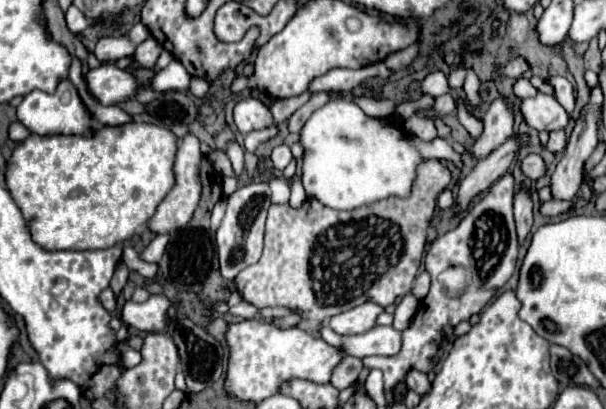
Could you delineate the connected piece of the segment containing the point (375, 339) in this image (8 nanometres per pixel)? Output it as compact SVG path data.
M383 312L375 326L365 334L359 336L335 336L335 332L331 332L331 328L327 324L323 324L323 328L319 330L319 338L323 338L327 344L331 346L345 346L349 356L357 356L357 358L365 358L365 356L393 356L401 350L401 332L395 330L393 326L383 326L383 324L391 324L393 316Z

